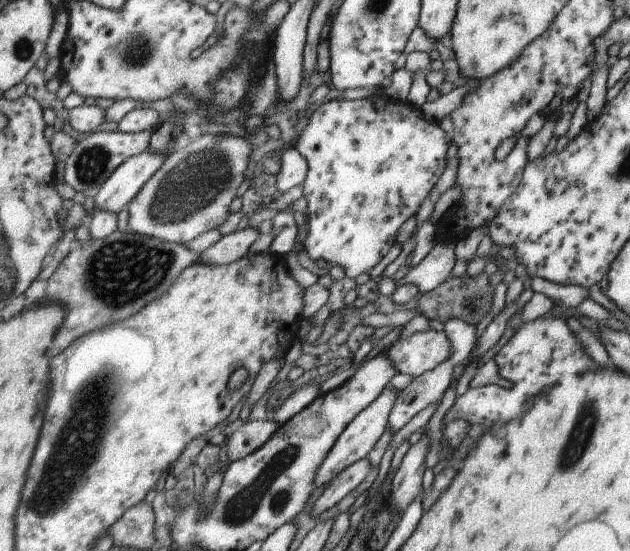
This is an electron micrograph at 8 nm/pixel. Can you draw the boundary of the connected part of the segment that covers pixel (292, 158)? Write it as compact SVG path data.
M298 147L288 149L284 154L283 170L279 176L279 191L288 193L298 185L304 185L310 173L308 159L302 155Z

